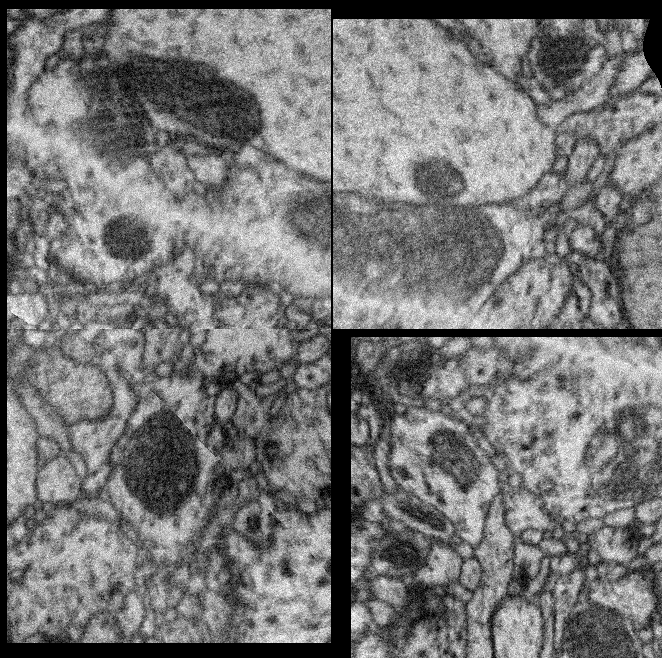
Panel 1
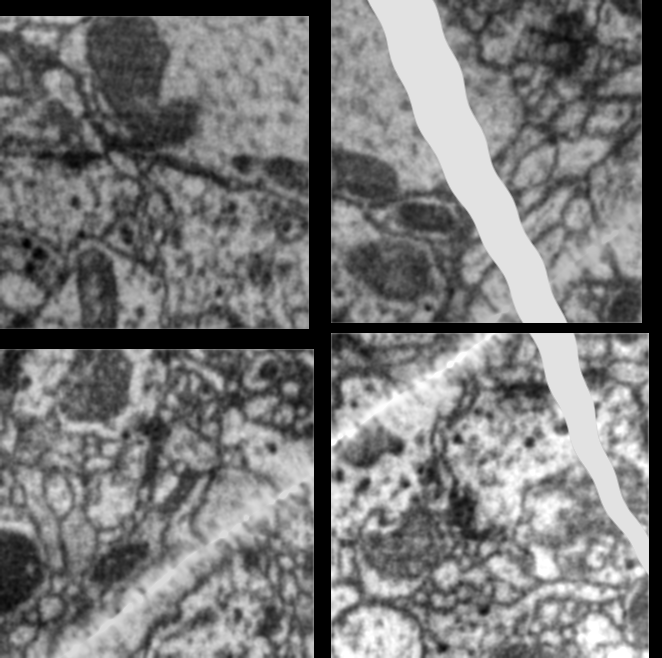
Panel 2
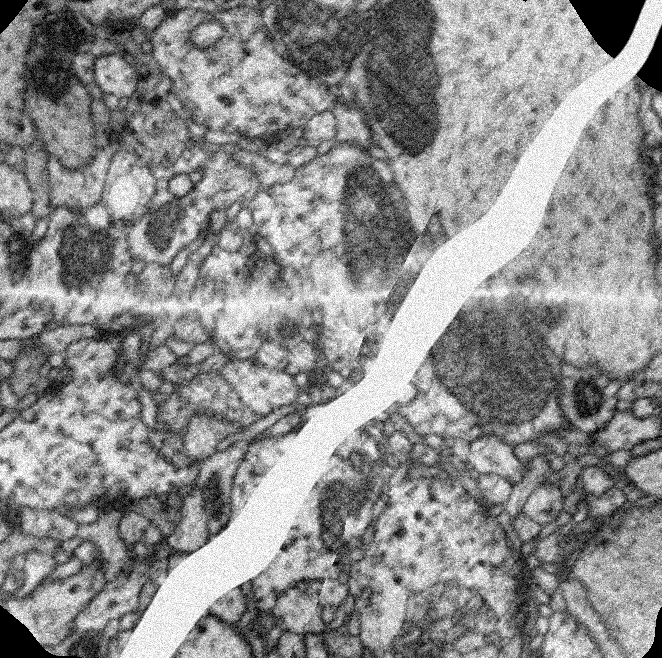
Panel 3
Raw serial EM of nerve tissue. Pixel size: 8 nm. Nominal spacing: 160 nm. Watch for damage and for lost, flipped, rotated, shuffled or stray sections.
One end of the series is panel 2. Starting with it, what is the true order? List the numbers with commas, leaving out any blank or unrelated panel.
2, 3, 1

